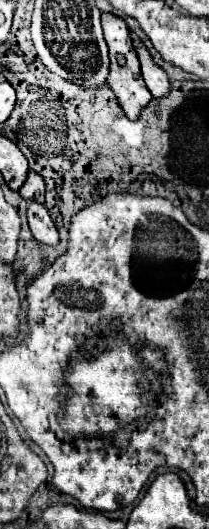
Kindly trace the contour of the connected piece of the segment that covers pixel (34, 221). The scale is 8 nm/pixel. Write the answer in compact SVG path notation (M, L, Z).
M38 203L28 205L28 225L38 243L50 245L50 247L58 245L58 231L44 205L38 205Z

